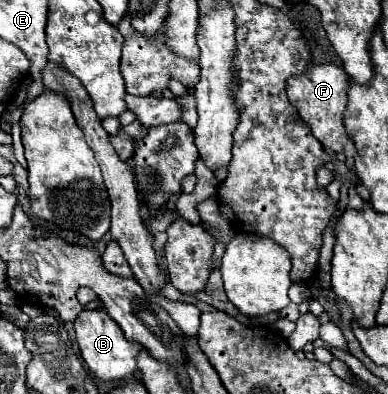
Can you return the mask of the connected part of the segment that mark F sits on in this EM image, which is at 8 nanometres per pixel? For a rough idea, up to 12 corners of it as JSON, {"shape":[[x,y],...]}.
{"shape":[[315,65],[287,95],[321,145],[343,155],[349,75]]}

